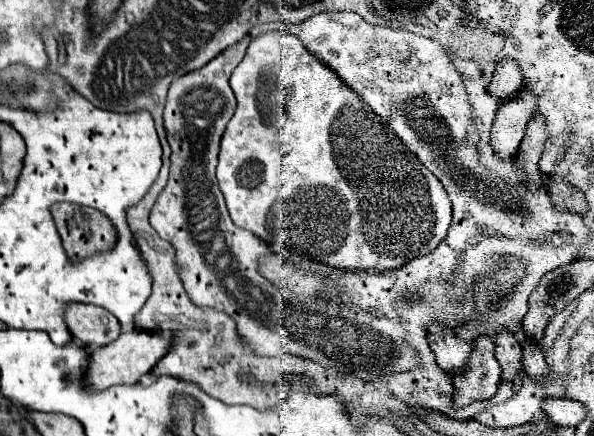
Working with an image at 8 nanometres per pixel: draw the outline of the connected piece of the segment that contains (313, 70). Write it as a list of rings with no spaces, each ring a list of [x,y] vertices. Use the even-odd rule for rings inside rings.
[[[264,32],[264,34],[258,34],[256,38],[252,38],[246,48],[246,56],[242,58],[242,62],[234,68],[234,72],[230,76],[230,88],[234,92],[238,106],[236,106],[236,112],[234,112],[232,120],[228,122],[226,132],[222,134],[222,140],[220,140],[216,178],[218,178],[218,186],[224,194],[228,212],[230,212],[230,216],[236,218],[236,226],[250,230],[266,244],[278,242],[278,244],[286,246],[286,254],[294,254],[294,256],[298,254],[306,260],[326,264],[326,266],[332,266],[338,270],[352,270],[352,272],[354,270],[386,272],[390,268],[400,268],[400,264],[408,264],[412,258],[418,258],[418,256],[434,250],[438,246],[438,242],[444,240],[448,226],[452,222],[452,204],[446,196],[446,190],[438,182],[438,178],[434,178],[434,174],[420,164],[420,160],[402,144],[402,140],[390,130],[390,126],[378,114],[374,114],[374,110],[368,108],[368,104],[358,96],[358,92],[354,92],[350,86],[342,84],[340,76],[332,68],[318,62],[316,56],[310,56],[310,52],[304,48],[304,44],[300,40],[296,40],[292,34]],[[442,200],[448,202],[446,208],[444,208]]]

